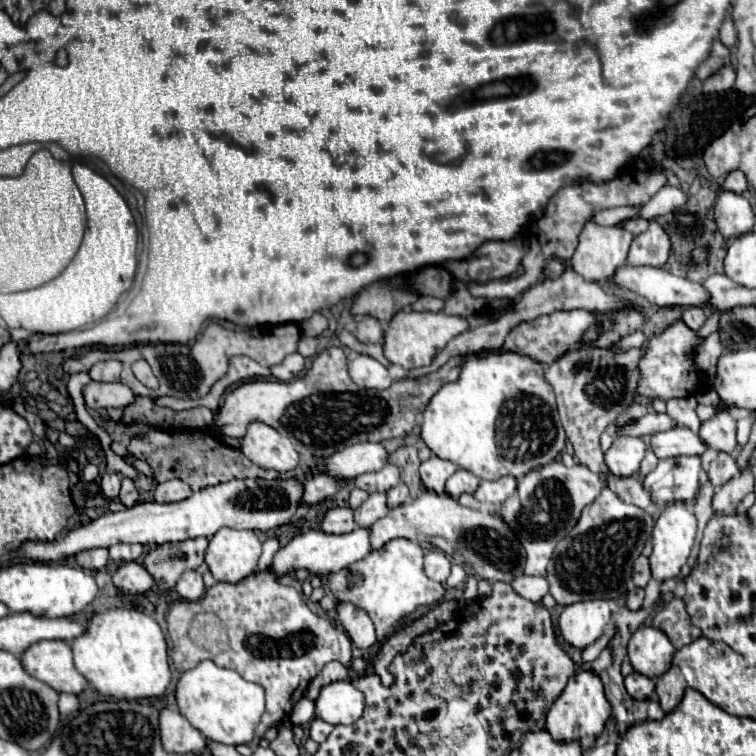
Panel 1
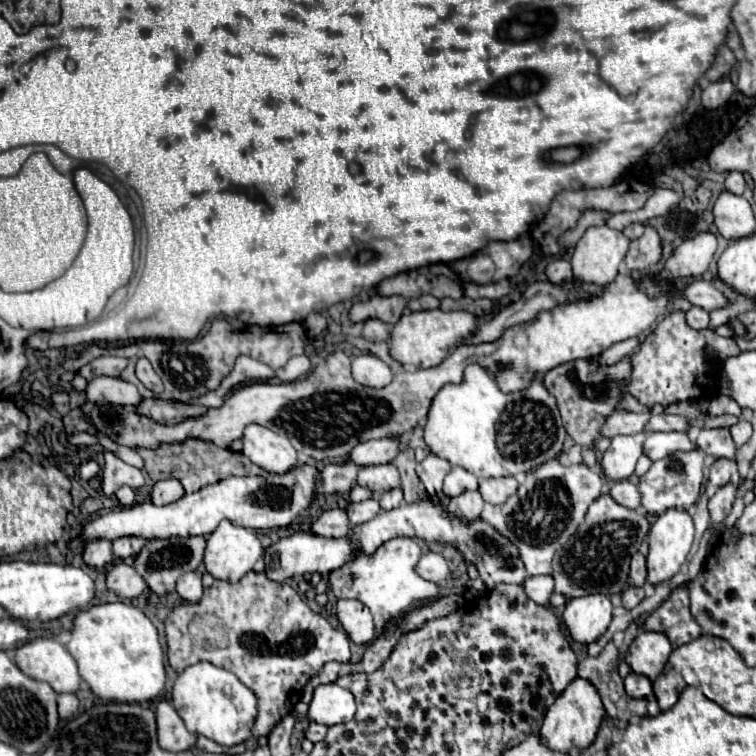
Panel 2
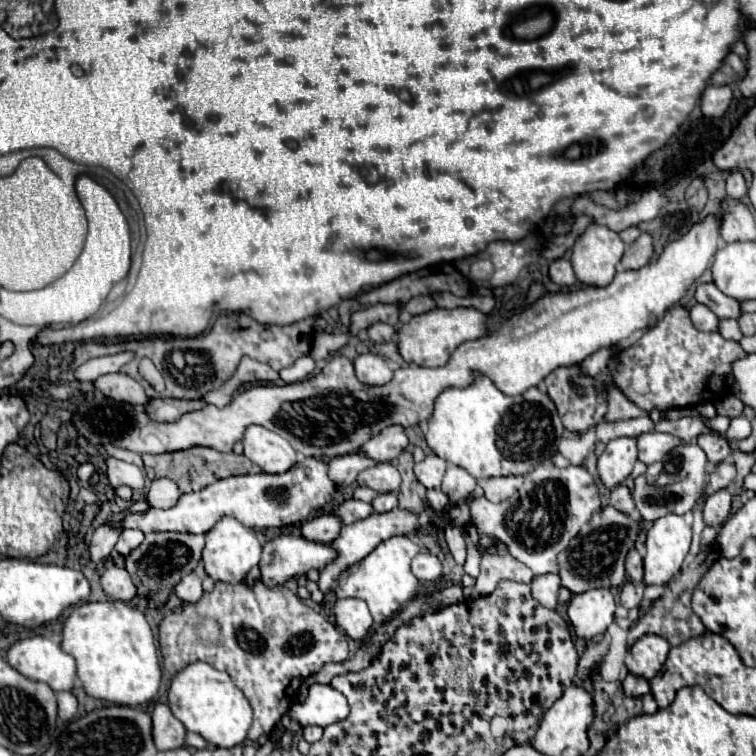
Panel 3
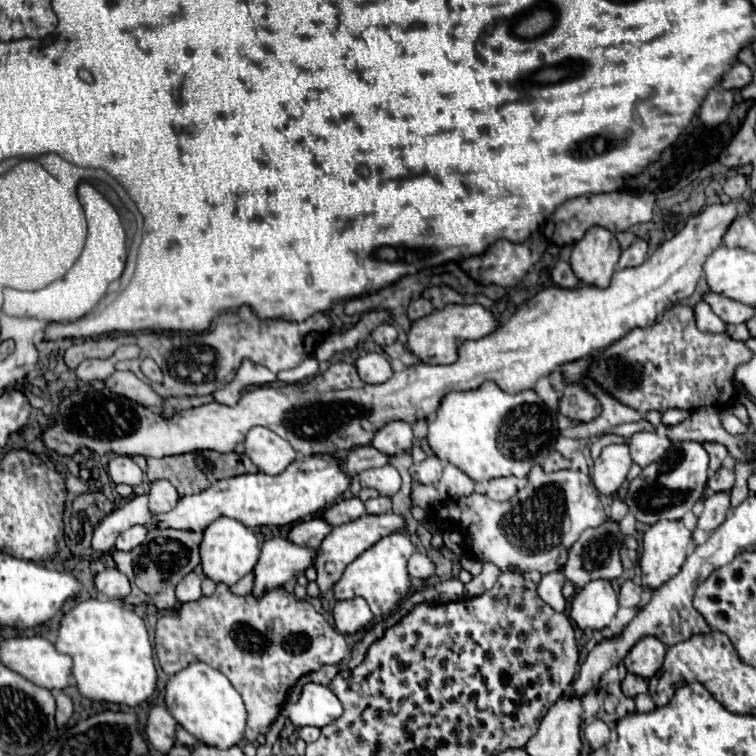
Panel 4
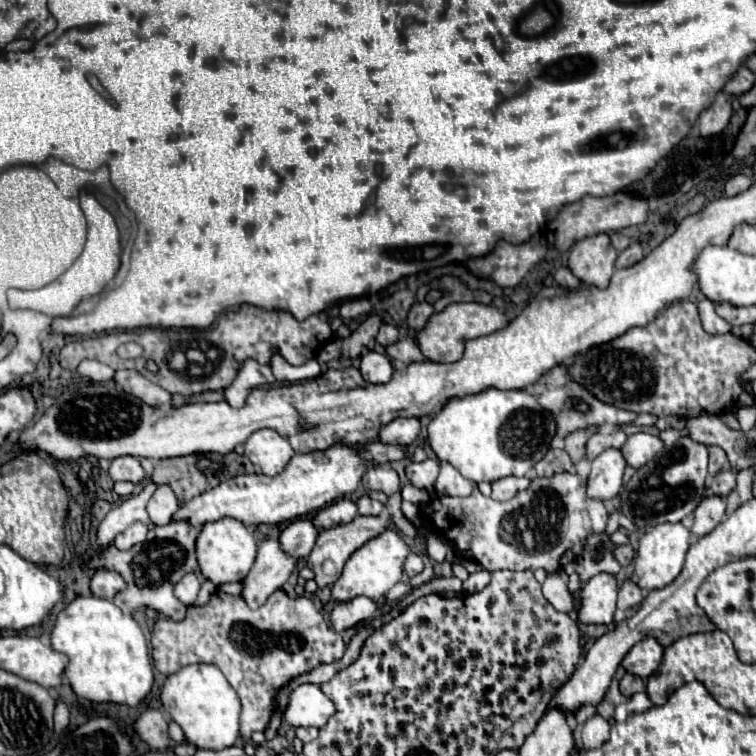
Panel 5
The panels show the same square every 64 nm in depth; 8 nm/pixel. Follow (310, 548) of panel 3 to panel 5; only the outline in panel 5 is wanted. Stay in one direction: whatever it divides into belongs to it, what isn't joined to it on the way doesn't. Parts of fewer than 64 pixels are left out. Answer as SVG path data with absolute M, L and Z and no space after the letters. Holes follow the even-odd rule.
M264 540L258 546L258 556L252 572L244 578L244 600L250 608L258 608L264 600L290 578L300 566L300 558L286 552L278 540Z

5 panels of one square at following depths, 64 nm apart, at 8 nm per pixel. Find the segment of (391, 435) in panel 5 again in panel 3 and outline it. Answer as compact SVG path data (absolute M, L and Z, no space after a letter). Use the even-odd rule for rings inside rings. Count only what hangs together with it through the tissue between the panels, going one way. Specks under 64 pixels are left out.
M392 426L392 428L384 428L384 432L380 432L378 436L372 436L366 444L362 444L358 448L358 454L372 458L376 462L390 462L406 446L408 446L408 436L406 436L404 428Z

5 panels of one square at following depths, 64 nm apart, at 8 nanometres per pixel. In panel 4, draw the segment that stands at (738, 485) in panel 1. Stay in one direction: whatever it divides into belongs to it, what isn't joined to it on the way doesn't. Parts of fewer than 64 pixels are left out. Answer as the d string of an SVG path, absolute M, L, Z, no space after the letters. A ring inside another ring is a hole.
M716 492L716 494L708 496L704 500L704 510L698 516L698 528L706 530L706 532L716 530L726 520L728 508L730 508L728 492Z

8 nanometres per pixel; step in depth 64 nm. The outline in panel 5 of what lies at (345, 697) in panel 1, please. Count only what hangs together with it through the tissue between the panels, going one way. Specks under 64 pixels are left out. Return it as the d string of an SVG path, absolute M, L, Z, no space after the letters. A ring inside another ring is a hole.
M302 684L292 696L284 710L284 718L290 726L316 726L322 728L330 716L336 714L334 702L322 692L318 684Z

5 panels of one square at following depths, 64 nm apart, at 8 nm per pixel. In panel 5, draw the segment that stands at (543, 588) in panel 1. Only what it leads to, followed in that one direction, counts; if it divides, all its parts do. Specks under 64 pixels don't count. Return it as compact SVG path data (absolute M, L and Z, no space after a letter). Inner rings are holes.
M552 572L542 584L544 598L558 610L558 612L572 612L574 610L574 598L568 592L568 576L566 572Z

